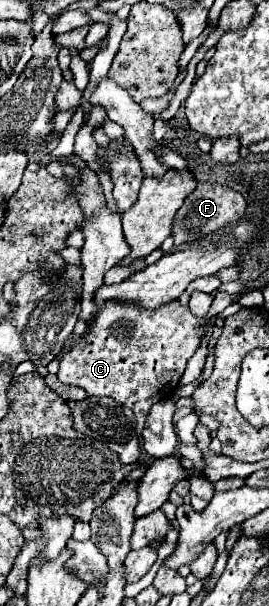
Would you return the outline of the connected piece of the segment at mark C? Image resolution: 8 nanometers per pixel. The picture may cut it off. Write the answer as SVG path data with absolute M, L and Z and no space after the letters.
M215 293L211 311L197 319L191 315L189 307L179 301L165 303L155 311L143 311L143 307L121 307L121 303L107 303L107 307L95 315L89 331L87 343L83 347L73 347L63 355L59 365L59 381L73 387L83 387L87 395L113 397L135 413L137 433L143 431L149 409L169 399L179 385L187 361L193 357L201 345L201 331L213 315L219 315L241 295Z

